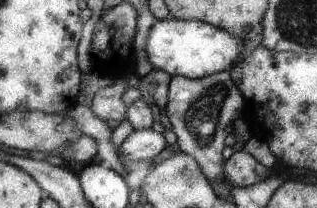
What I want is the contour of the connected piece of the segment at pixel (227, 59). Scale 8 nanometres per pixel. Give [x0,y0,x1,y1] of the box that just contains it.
[145,17,243,78]

